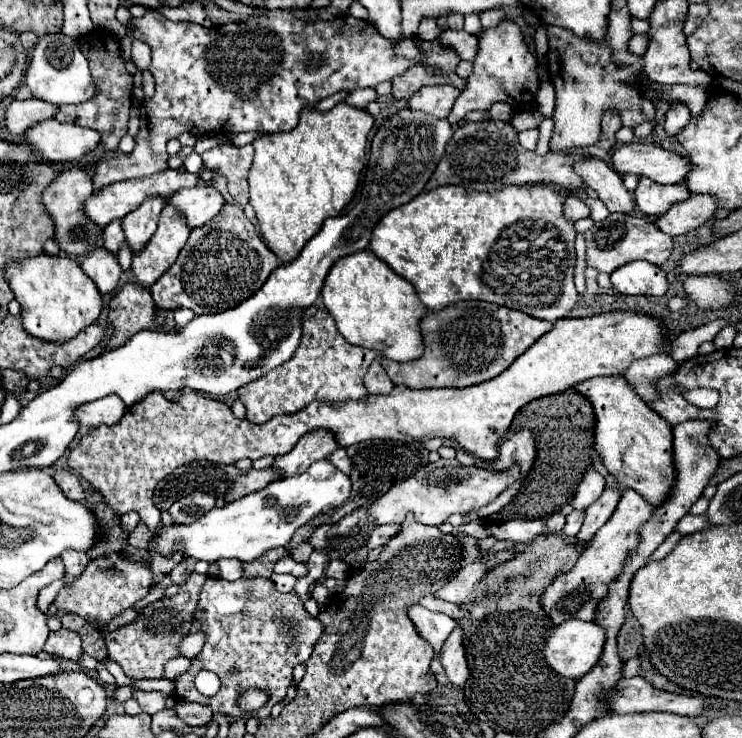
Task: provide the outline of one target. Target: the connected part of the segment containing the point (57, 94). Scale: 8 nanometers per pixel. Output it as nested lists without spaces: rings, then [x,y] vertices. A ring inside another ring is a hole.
[[[61,33],[45,35],[39,39],[39,43],[33,49],[29,69],[25,73],[25,85],[31,89],[33,97],[55,103],[55,105],[81,103],[81,101],[89,101],[89,99],[93,99],[93,95],[97,95],[97,85],[91,79],[89,63],[85,59],[85,55],[81,53],[79,43]]]

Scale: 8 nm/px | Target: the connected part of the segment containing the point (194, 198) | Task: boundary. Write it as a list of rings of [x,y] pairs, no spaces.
[[[201,185],[201,187],[177,191],[169,199],[169,203],[175,205],[187,217],[189,227],[201,227],[209,219],[217,217],[217,213],[221,213],[225,199],[215,187]]]

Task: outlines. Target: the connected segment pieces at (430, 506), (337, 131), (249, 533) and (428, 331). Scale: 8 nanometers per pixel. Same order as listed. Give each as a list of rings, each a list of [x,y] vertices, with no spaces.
[[[439,459],[437,463],[429,463],[419,469],[415,475],[405,481],[393,485],[385,495],[377,497],[367,511],[373,515],[375,525],[387,523],[403,523],[409,513],[413,513],[417,523],[423,525],[441,525],[451,513],[469,513],[477,511],[483,505],[491,503],[507,485],[511,485],[519,475],[517,467],[511,467],[505,473],[483,471],[479,467],[463,467],[457,459]]]
[[[339,103],[325,113],[317,109],[309,109],[309,111],[303,109],[299,117],[299,125],[295,129],[291,129],[289,133],[263,135],[253,143],[255,159],[249,171],[249,189],[251,189],[249,203],[255,209],[259,231],[265,245],[283,263],[293,261],[301,253],[301,247],[305,247],[305,243],[313,235],[317,235],[325,219],[337,217],[339,213],[343,213],[345,205],[351,203],[359,185],[361,171],[365,167],[367,135],[371,127],[373,127],[373,117],[367,111]]]
[[[329,459],[317,461],[313,463],[305,473],[301,475],[293,475],[289,479],[277,479],[273,483],[269,483],[265,489],[247,495],[245,499],[227,503],[225,507],[215,507],[213,511],[209,511],[207,515],[203,515],[201,519],[189,523],[189,525],[165,525],[157,531],[155,539],[149,541],[149,551],[157,551],[161,557],[173,557],[175,553],[181,553],[183,557],[191,557],[191,559],[199,559],[199,561],[207,561],[213,563],[217,559],[223,557],[233,557],[239,561],[253,561],[259,555],[263,555],[265,551],[273,549],[273,547],[287,547],[291,541],[291,535],[305,525],[307,521],[311,521],[313,517],[327,513],[329,509],[339,507],[351,493],[351,479],[339,471]]]
[[[459,301],[443,311],[427,313],[421,319],[421,333],[425,341],[423,357],[411,363],[383,359],[381,365],[393,383],[411,389],[469,387],[503,373],[519,355],[523,355],[541,335],[551,329],[553,323],[533,319],[531,315],[515,309],[485,301]]]

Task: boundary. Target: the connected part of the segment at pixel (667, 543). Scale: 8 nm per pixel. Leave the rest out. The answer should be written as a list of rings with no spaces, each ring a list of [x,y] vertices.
[[[673,531],[673,533],[671,533],[671,535],[669,535],[669,537],[667,537],[667,539],[665,539],[657,549],[655,549],[655,551],[653,551],[651,561],[661,561],[661,559],[663,559],[663,557],[665,557],[665,555],[667,555],[675,545],[677,545],[679,539],[681,539],[681,535],[679,535],[677,531]]]

